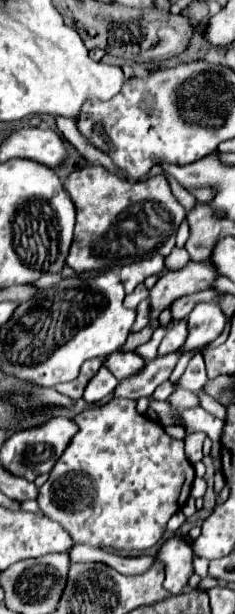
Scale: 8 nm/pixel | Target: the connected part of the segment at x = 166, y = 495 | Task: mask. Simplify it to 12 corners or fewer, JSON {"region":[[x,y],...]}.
{"region":[[119,399],[75,415],[39,489],[75,543],[149,549],[185,505],[183,441]]}

